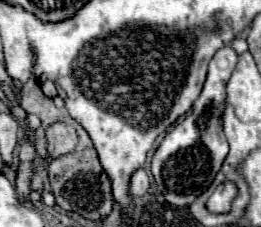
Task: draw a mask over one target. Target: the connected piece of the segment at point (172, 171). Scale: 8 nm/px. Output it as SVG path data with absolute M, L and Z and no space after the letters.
M224 46L214 54L208 66L208 78L204 82L202 94L194 102L190 114L164 136L152 156L152 176L166 202L172 206L190 206L212 184L228 154L228 142L224 138L220 118L226 100L226 82L230 80L236 62L238 54L230 46Z

